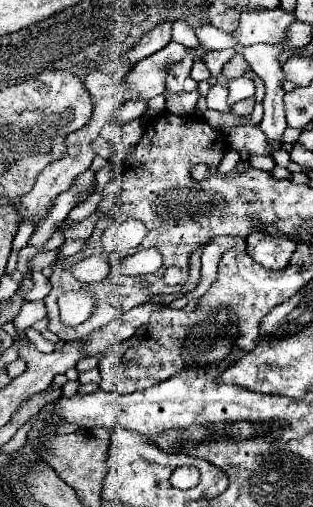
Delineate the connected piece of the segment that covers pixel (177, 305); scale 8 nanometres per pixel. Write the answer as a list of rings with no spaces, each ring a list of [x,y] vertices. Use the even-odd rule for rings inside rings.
[[[219,237],[219,239],[213,239],[205,251],[203,251],[203,257],[201,257],[201,283],[199,287],[195,287],[193,291],[189,291],[182,298],[179,297],[173,300],[169,305],[163,305],[163,307],[171,307],[174,309],[182,309],[192,299],[199,299],[201,295],[207,293],[209,285],[215,281],[217,277],[217,263],[221,259],[221,255],[227,251],[227,249],[245,249],[245,241],[243,239],[235,239],[235,237]]]

